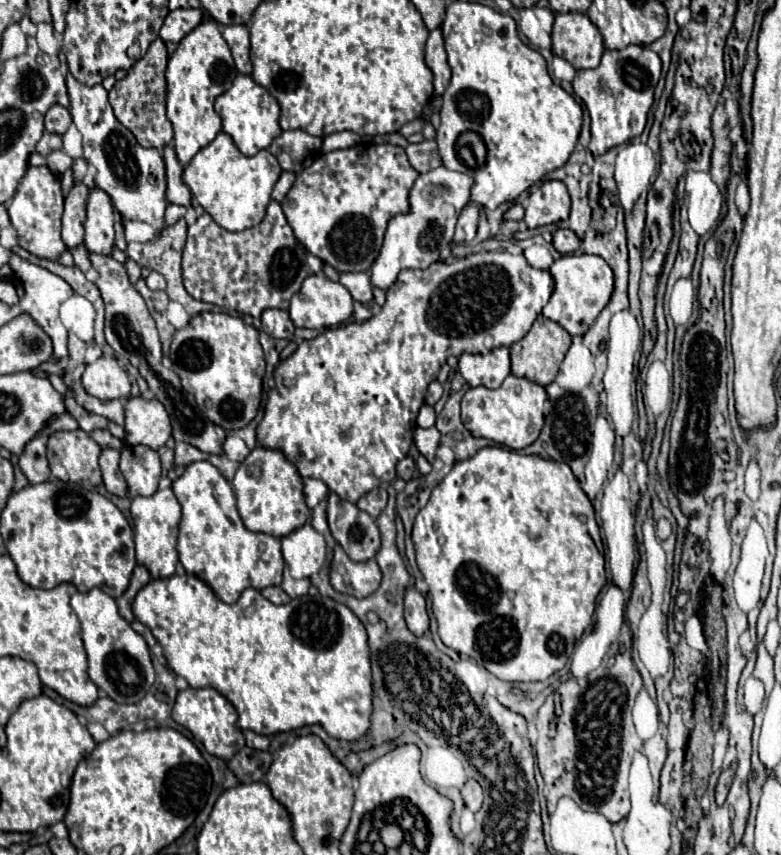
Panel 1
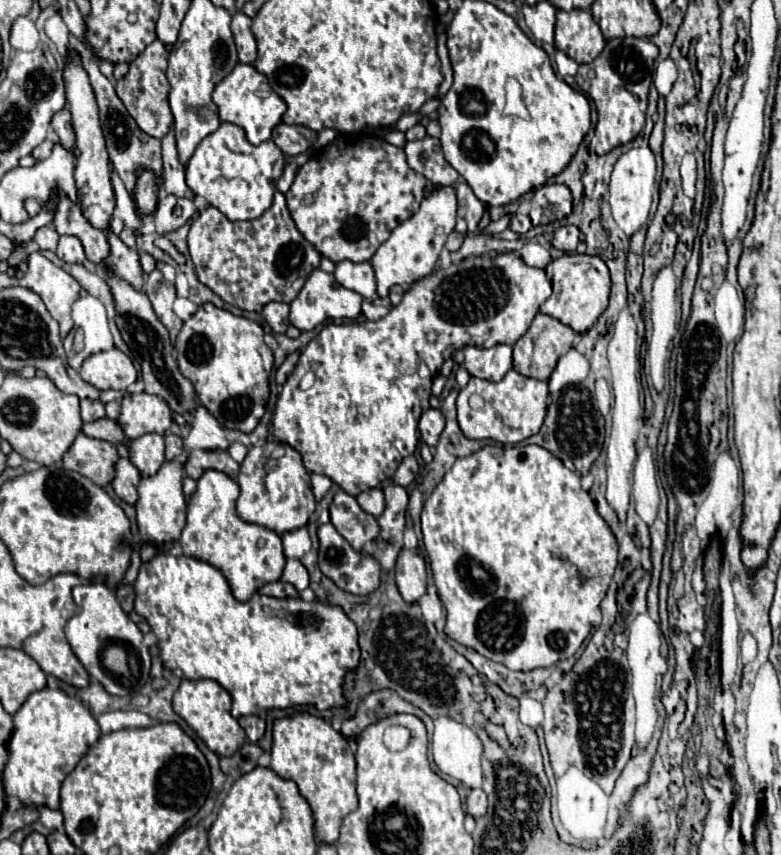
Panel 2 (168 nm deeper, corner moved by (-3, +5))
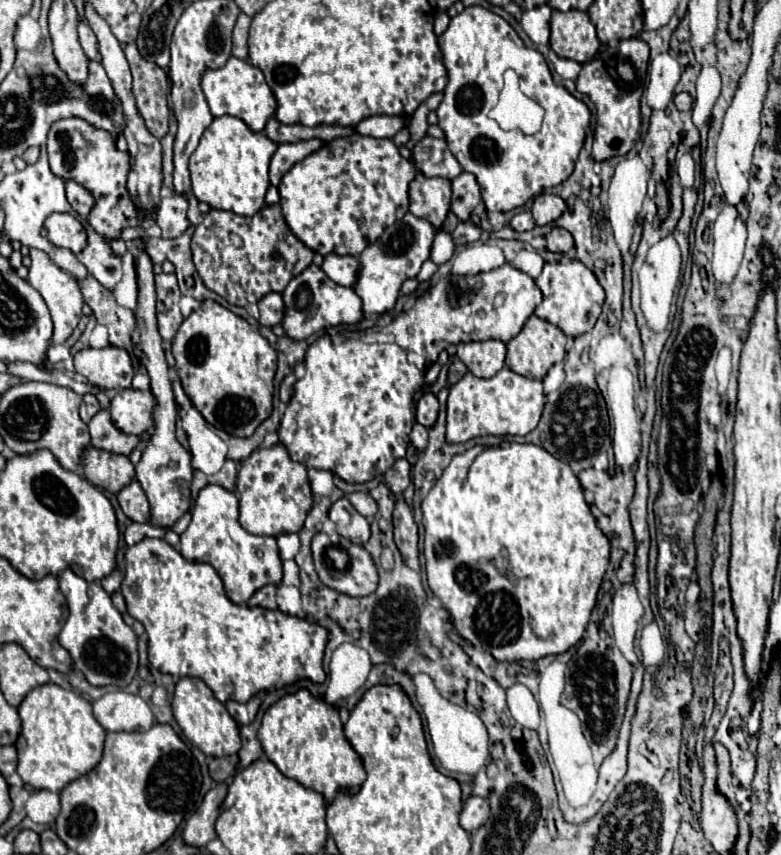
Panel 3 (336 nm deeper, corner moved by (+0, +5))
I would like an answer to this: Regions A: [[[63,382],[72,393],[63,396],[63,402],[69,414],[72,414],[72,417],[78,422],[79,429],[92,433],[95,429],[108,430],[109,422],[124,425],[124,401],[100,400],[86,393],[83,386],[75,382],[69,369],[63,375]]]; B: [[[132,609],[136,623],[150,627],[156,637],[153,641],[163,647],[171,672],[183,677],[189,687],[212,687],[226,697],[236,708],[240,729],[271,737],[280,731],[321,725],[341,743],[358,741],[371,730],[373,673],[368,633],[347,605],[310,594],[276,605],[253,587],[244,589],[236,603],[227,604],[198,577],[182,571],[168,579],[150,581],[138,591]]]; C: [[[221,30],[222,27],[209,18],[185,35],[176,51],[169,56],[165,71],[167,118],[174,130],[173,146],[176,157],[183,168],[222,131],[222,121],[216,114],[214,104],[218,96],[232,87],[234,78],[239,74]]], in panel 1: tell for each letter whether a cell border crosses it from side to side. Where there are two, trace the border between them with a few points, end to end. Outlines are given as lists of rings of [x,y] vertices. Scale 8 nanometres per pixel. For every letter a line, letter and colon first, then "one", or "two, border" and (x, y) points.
A: two, border (71, 394), (86, 410), (100, 414), (109, 421)
B: one
C: one

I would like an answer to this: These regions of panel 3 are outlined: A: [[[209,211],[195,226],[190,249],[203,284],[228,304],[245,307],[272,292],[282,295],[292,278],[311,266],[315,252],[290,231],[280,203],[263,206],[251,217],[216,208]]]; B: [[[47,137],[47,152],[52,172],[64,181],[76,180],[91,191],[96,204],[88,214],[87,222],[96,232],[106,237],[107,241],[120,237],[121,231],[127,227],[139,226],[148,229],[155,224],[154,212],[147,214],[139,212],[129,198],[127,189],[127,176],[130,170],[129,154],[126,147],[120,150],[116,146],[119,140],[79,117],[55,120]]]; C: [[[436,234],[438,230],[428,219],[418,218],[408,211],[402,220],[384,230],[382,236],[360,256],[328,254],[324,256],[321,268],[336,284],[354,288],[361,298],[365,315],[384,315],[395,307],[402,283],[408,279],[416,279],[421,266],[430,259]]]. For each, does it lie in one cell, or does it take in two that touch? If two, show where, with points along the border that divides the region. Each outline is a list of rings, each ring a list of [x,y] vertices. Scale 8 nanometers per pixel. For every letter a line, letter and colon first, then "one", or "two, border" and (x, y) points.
A: one
B: one
C: two, border (357, 257), (359, 274), (355, 284), (352, 286)

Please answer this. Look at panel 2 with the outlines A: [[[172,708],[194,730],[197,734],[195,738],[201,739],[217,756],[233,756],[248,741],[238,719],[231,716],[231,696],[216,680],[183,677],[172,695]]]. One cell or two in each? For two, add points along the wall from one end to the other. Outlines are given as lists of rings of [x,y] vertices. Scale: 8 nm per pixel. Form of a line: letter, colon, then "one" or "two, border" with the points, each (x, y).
A: one

